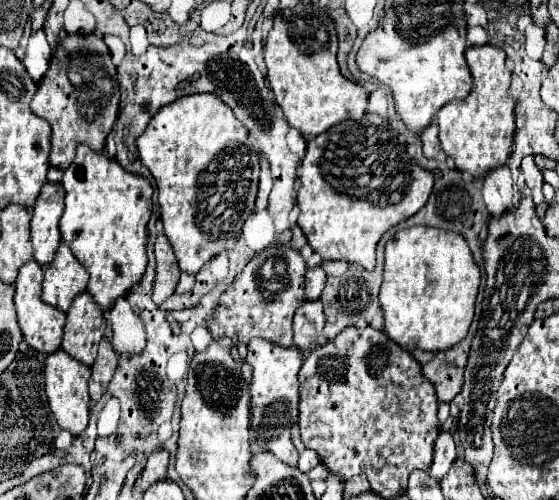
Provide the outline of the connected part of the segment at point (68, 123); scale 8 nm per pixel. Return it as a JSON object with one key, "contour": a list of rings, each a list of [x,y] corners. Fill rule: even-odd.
{"contour":[[[67,35],[55,49],[51,65],[31,101],[31,111],[43,117],[51,129],[49,163],[67,169],[73,163],[77,145],[85,143],[93,151],[103,151],[105,139],[113,129],[119,113],[119,83],[107,45],[97,35]]]}

